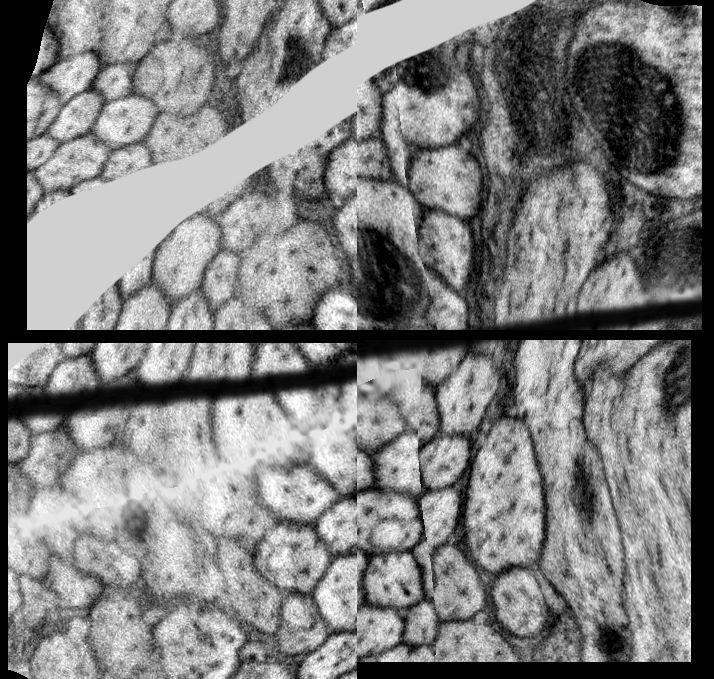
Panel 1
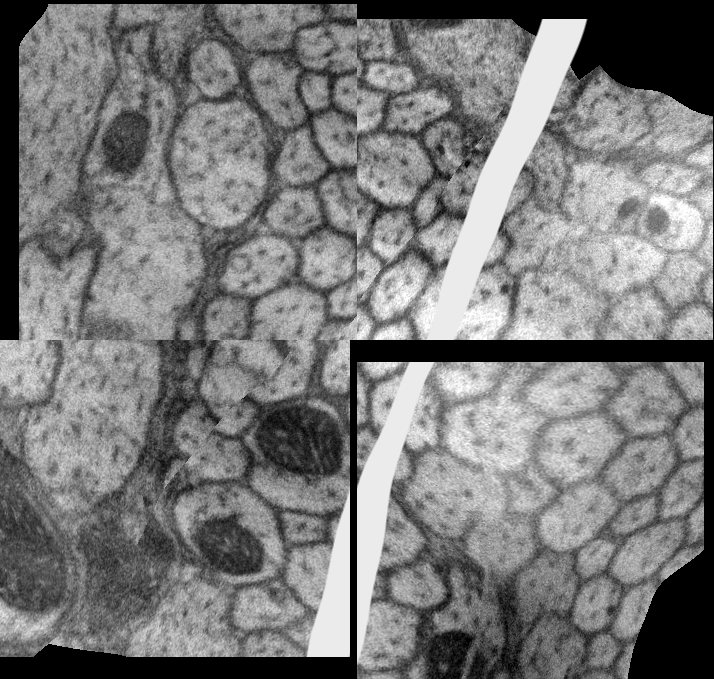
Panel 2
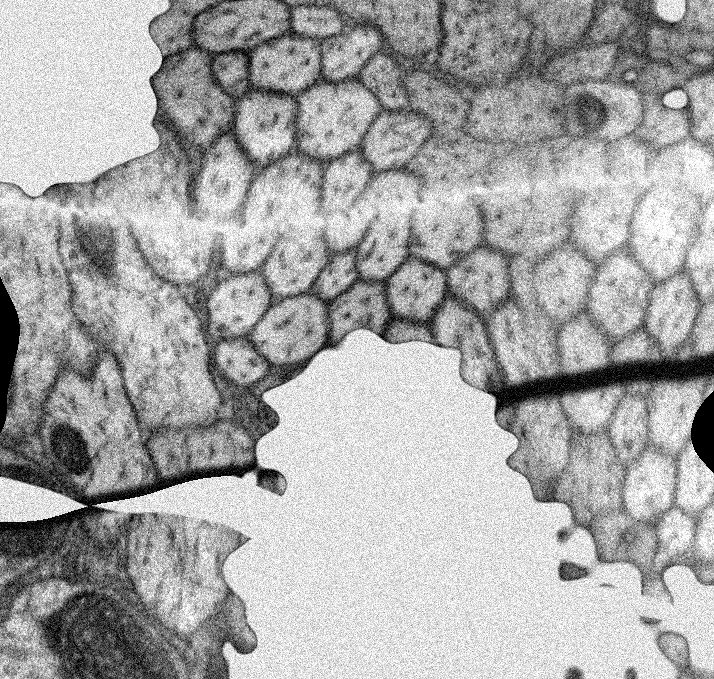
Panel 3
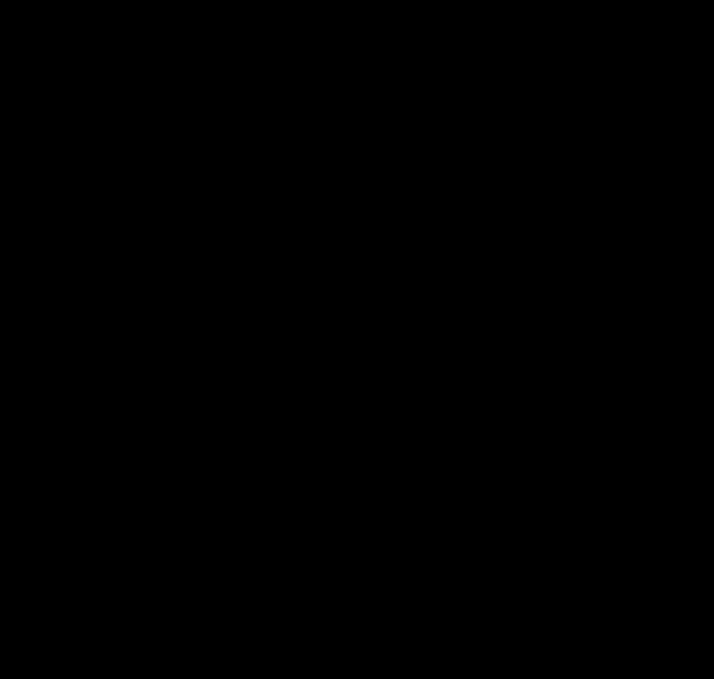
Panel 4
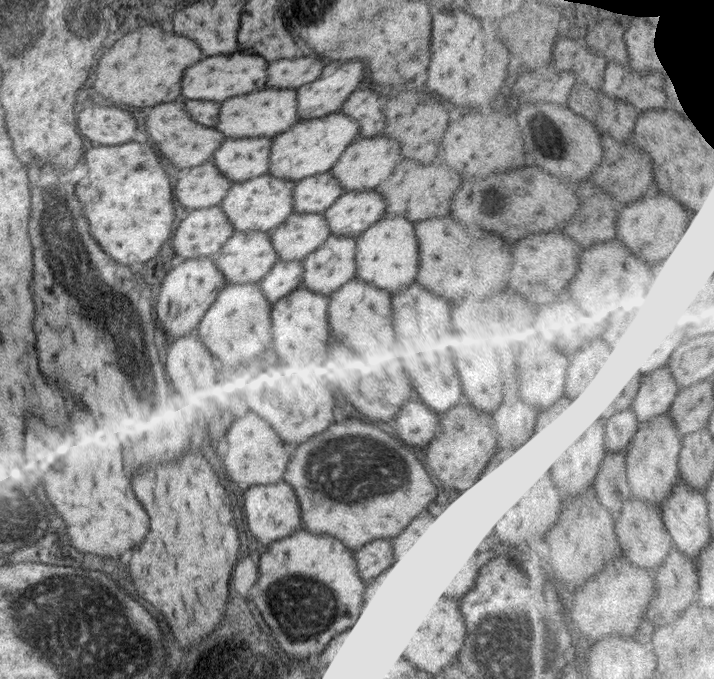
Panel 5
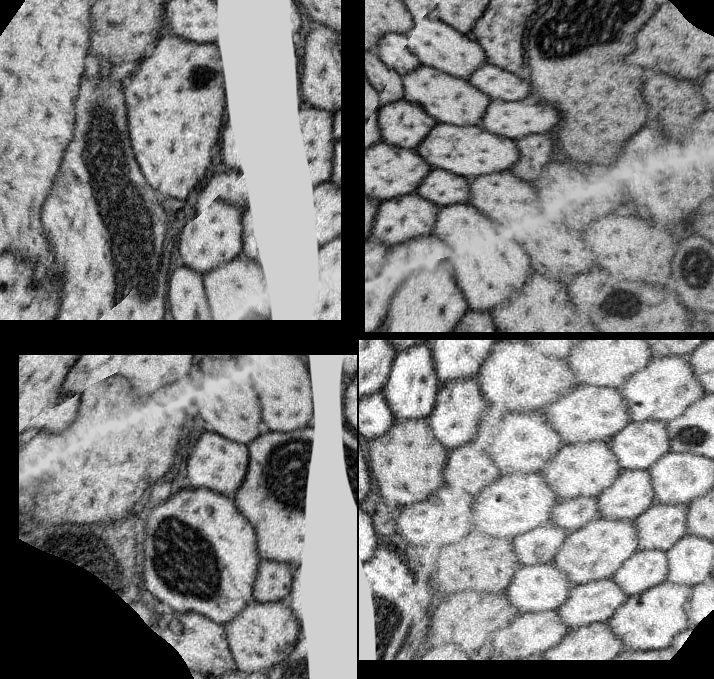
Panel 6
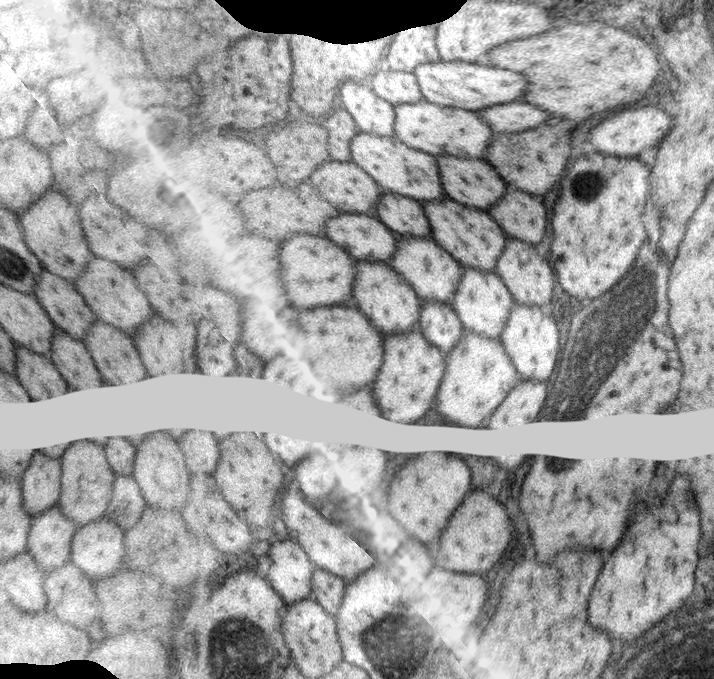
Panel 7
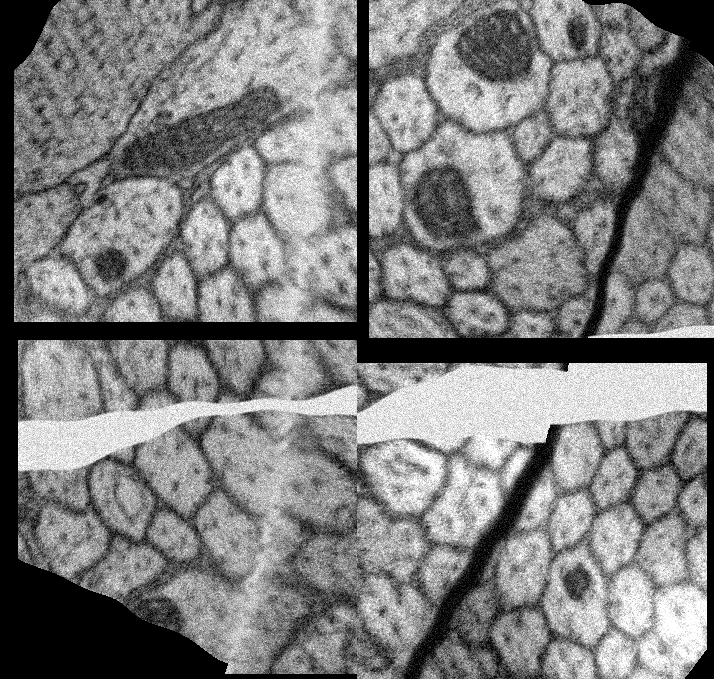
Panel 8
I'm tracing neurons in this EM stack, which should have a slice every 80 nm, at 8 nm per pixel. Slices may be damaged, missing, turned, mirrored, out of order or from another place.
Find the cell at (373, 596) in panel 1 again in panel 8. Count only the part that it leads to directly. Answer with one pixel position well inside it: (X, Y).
(192, 380)

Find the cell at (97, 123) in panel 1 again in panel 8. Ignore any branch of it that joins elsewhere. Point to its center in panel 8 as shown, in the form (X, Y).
(694, 279)

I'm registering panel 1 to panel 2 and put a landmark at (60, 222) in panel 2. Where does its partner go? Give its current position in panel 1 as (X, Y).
(612, 372)

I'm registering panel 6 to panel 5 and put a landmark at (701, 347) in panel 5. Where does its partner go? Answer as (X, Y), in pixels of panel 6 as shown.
(693, 463)

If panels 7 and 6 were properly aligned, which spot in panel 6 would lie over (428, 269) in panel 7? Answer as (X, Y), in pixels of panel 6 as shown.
(393, 223)

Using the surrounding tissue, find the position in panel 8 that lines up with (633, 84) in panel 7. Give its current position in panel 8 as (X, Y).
(48, 361)

